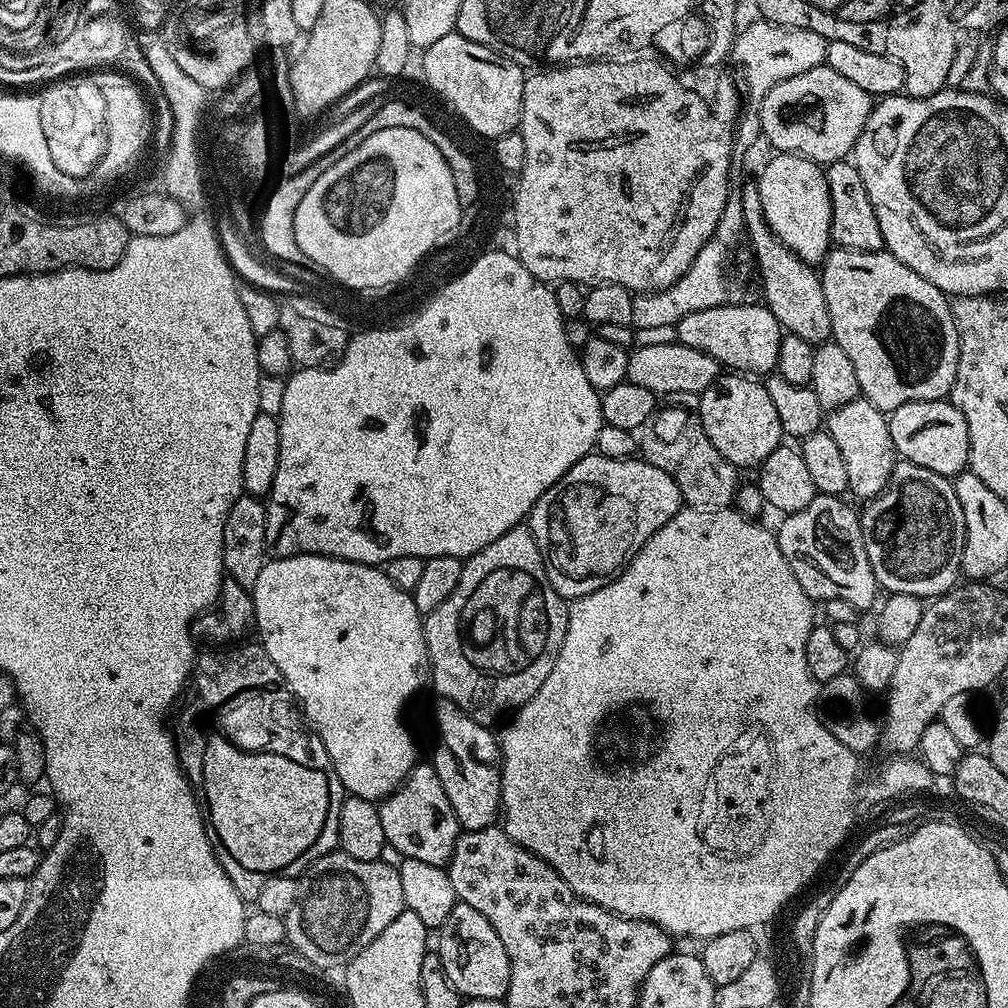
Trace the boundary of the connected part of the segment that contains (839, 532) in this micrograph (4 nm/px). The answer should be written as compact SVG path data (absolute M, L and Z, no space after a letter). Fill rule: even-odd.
M817 495L810 506L787 513L775 529L776 541L782 550L782 558L794 570L798 586L814 602L841 599L850 602L857 610L875 605L878 585L874 570L870 570L870 558L866 558L866 546L860 529L857 509L847 504L847 499L838 496Z

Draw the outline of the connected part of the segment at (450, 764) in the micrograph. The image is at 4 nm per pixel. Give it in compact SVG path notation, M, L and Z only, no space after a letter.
M436 696L432 704L432 728L436 731L436 741L432 744L430 762L438 774L438 782L442 782L442 790L446 790L446 798L450 798L450 806L454 806L454 814L458 818L461 829L465 832L493 827L501 815L500 807L500 770L498 767L498 736L491 727L470 718L454 702Z

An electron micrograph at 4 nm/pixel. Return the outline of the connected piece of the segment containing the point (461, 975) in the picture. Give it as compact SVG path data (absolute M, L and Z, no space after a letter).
M459 902L450 910L450 918L438 929L440 948L438 955L442 966L446 970L446 978L460 992L461 997L469 1000L504 1000L510 986L510 958L506 958L506 946L502 946L502 938L494 934L494 926L474 910L474 906L466 906Z

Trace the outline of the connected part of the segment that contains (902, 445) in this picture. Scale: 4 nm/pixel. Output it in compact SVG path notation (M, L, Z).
M947 399L923 400L898 406L888 416L890 438L896 447L897 457L926 466L934 474L955 478L969 467L968 427L962 410L958 410Z

